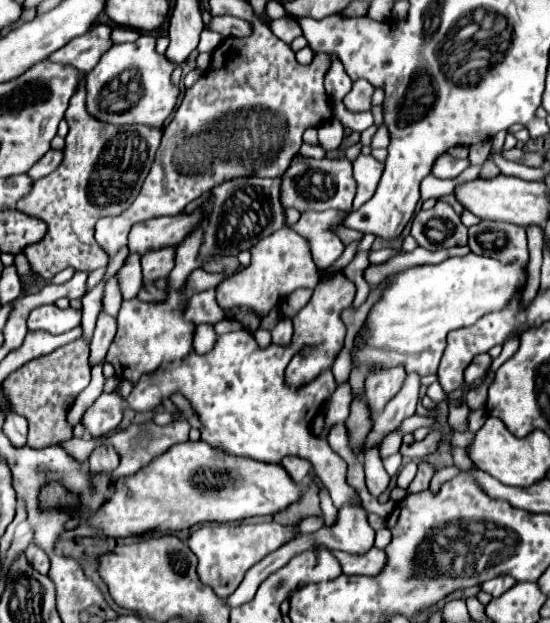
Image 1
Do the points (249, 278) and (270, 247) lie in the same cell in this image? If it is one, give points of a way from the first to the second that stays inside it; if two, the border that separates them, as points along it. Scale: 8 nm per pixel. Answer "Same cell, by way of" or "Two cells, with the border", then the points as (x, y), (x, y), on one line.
Same cell, by way of (266, 262)

